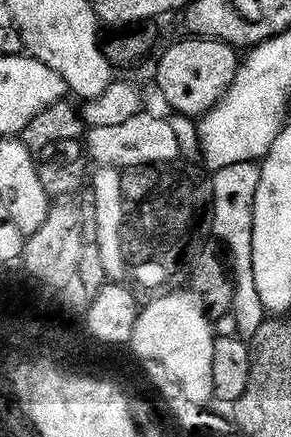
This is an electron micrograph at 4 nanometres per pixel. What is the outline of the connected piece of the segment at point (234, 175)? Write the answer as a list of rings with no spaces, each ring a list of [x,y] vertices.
[[[255,162],[236,163],[213,174],[211,186],[214,189],[216,207],[216,229],[223,235],[224,247],[230,260],[234,279],[235,301],[232,317],[236,319],[235,330],[239,338],[252,341],[268,315],[256,288],[255,269],[252,267],[254,253],[254,205],[256,190],[260,185],[261,168]]]

